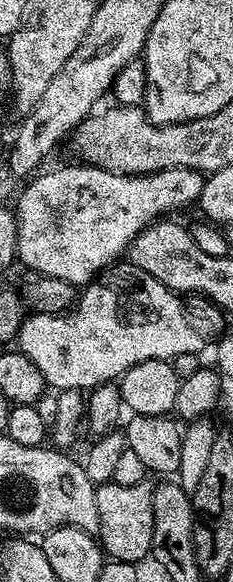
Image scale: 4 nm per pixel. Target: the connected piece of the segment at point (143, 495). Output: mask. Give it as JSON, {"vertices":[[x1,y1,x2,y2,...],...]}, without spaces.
{"vertices":[[144,481,138,483,137,485,117,485,116,483,100,483,96,486,95,496,97,497,97,517,99,518,99,534,97,536,98,542,101,544,104,552,112,560,120,559,121,561,125,561,126,563,134,563,136,565,142,564,142,559,145,560,150,556,151,553,151,542,153,541,153,495,154,490,152,484,150,482]]}

